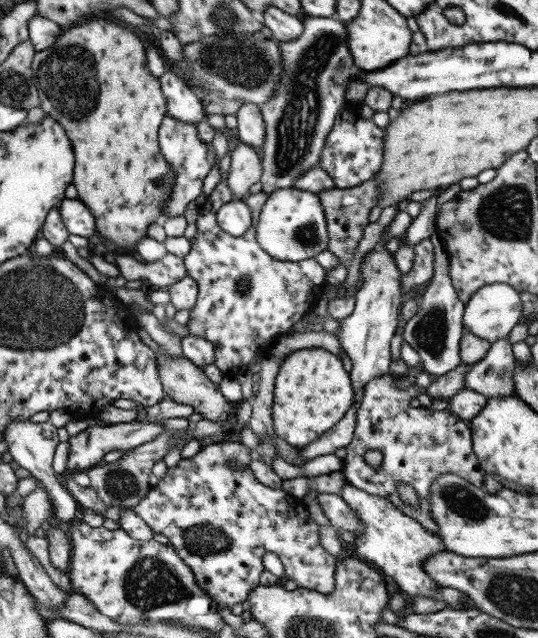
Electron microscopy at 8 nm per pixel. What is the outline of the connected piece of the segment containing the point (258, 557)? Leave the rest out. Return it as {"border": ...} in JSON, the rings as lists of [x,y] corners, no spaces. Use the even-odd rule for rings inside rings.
{"border":[[[230,439],[226,441],[220,441],[219,443],[207,442],[203,443],[201,449],[192,458],[182,458],[175,468],[168,468],[166,476],[158,480],[158,485],[151,487],[148,494],[135,506],[133,509],[135,513],[148,525],[150,528],[162,536],[165,536],[170,540],[170,545],[175,548],[178,556],[192,569],[194,578],[198,583],[198,586],[202,587],[210,594],[210,598],[213,598],[213,602],[219,606],[227,606],[228,609],[232,609],[234,604],[238,602],[244,602],[248,598],[248,593],[259,585],[260,574],[264,572],[264,565],[262,564],[262,555],[265,552],[273,552],[280,557],[280,560],[285,568],[286,579],[294,580],[298,587],[307,588],[321,592],[322,594],[330,594],[330,591],[335,587],[335,576],[337,571],[336,557],[330,554],[320,542],[319,524],[312,518],[308,505],[303,499],[296,498],[290,493],[287,493],[282,488],[272,489],[266,487],[264,484],[258,482],[254,477],[253,472],[250,470],[250,448],[245,444],[238,442],[238,440]],[[231,460],[237,460],[240,462],[240,470],[232,470],[228,466],[228,462]]]}

